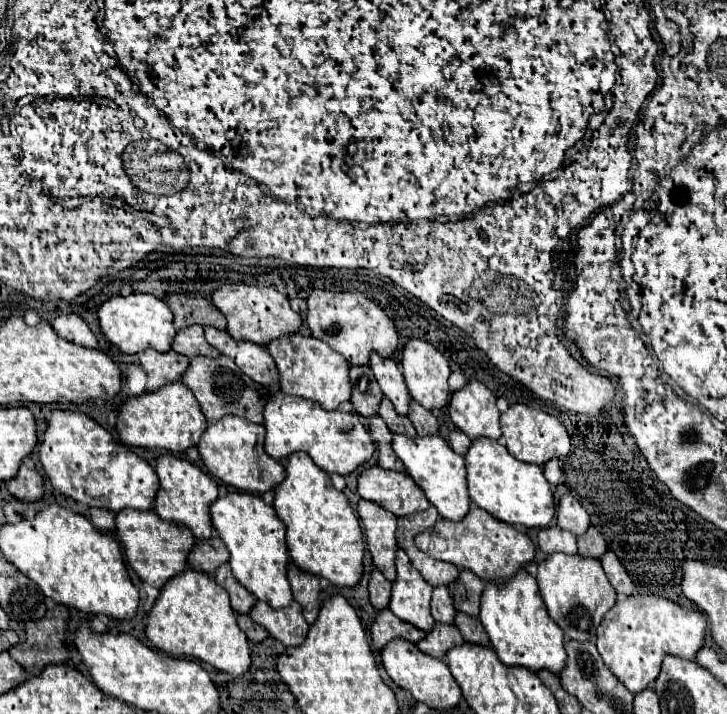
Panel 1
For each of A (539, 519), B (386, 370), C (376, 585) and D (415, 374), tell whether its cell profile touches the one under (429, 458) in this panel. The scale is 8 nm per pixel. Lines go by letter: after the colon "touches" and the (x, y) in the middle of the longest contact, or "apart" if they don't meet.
A: touches (467, 481)
B: apart
C: apart
D: apart

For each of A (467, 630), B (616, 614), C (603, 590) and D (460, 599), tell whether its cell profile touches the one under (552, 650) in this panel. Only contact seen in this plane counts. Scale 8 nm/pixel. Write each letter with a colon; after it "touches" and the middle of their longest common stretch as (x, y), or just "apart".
A: touches (485, 630)
B: apart
C: touches (548, 611)
D: touches (480, 599)

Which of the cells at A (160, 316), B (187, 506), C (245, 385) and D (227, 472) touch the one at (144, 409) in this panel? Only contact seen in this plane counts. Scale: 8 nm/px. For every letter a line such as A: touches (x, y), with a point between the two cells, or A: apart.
A: apart
B: touches (174, 455)
C: touches (196, 400)
D: touches (202, 434)

